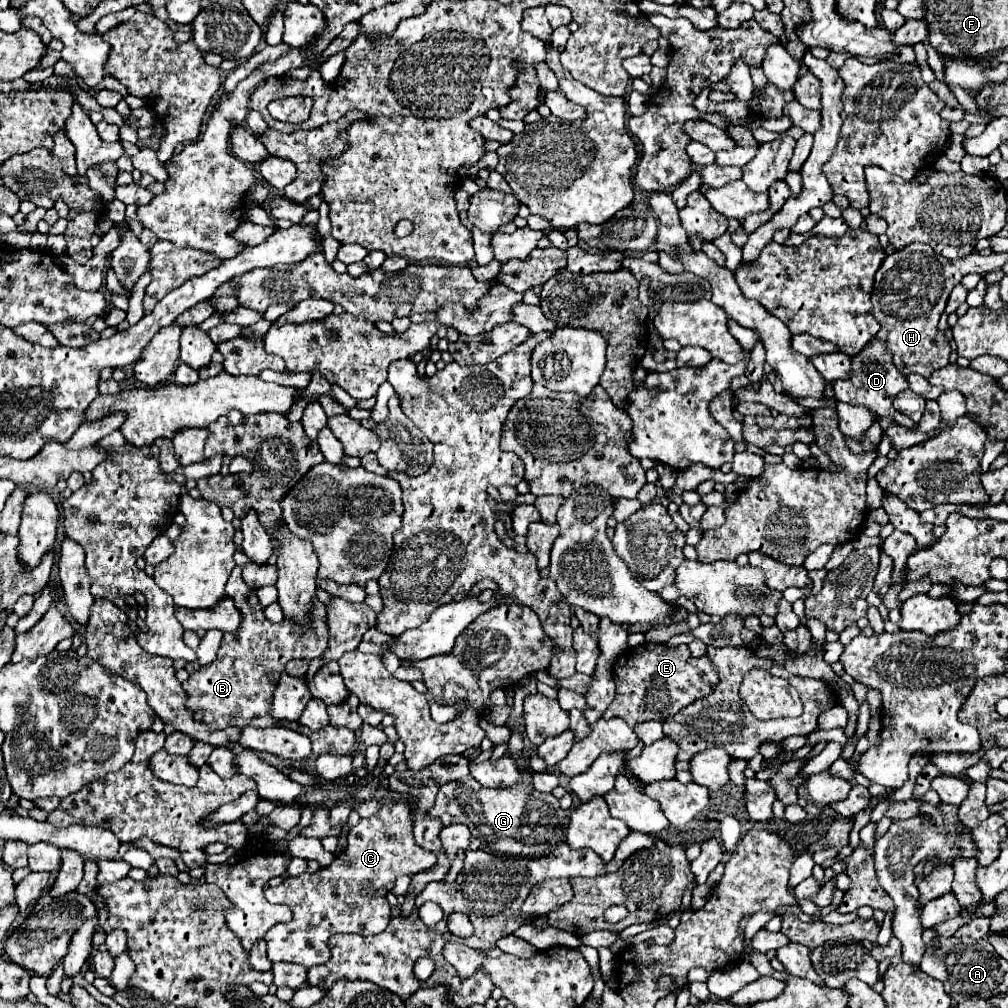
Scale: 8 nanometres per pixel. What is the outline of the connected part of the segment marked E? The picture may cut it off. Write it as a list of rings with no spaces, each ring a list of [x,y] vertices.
[[[641,644],[637,648],[629,648],[627,652],[623,652],[615,664],[613,664],[613,680],[617,684],[617,696],[615,700],[611,702],[611,706],[607,708],[607,712],[603,714],[603,718],[611,718],[611,716],[619,716],[623,718],[631,728],[641,724],[641,722],[647,722],[647,720],[667,720],[671,716],[675,716],[681,708],[689,706],[691,702],[699,700],[699,698],[705,698],[709,696],[715,686],[717,686],[717,674],[715,674],[715,668],[711,666],[711,660],[707,656],[701,656],[701,658],[693,658],[687,644],[681,644],[677,648],[663,648],[661,644]]]

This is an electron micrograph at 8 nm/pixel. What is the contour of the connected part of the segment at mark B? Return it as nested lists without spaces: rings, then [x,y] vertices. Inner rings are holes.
[[[236,565],[231,572],[231,578],[227,582],[227,596],[231,596],[237,606],[243,610],[243,630],[239,630],[239,634],[225,634],[223,636],[223,642],[221,642],[221,648],[219,648],[219,654],[217,654],[217,660],[207,664],[207,666],[201,666],[199,672],[191,674],[191,678],[183,684],[185,692],[187,692],[187,707],[189,710],[205,710],[205,716],[203,720],[215,728],[227,728],[229,724],[233,726],[259,726],[259,728],[265,728],[265,726],[287,726],[295,732],[301,732],[305,736],[311,738],[311,744],[313,744],[313,754],[345,754],[345,756],[351,756],[359,750],[357,746],[357,738],[355,738],[355,732],[347,730],[347,728],[333,728],[333,726],[325,726],[323,730],[309,730],[307,726],[301,726],[299,722],[287,722],[287,720],[275,720],[271,718],[267,706],[271,704],[271,694],[275,690],[275,684],[279,682],[279,672],[283,672],[285,664],[293,658],[319,658],[319,654],[323,654],[323,650],[327,648],[327,642],[329,642],[329,626],[327,626],[327,618],[325,618],[325,604],[317,602],[315,604],[315,634],[311,634],[311,630],[303,630],[299,626],[291,626],[289,620],[283,620],[279,624],[275,622],[269,622],[265,616],[263,616],[263,606],[259,602],[259,596],[257,596],[257,588],[245,584],[243,580],[243,568]]]

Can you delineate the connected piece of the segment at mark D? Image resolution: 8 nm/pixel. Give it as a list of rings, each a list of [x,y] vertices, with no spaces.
[[[873,338],[859,354],[855,354],[851,358],[851,374],[847,380],[835,380],[833,382],[833,392],[835,392],[835,398],[839,402],[863,404],[863,406],[871,408],[879,418],[891,416],[897,424],[901,424],[905,428],[915,428],[915,424],[903,412],[895,410],[895,406],[893,406],[893,400],[899,394],[899,390],[907,390],[907,388],[909,388],[907,378],[899,370],[895,370],[893,354],[891,354],[887,342],[881,338]]]

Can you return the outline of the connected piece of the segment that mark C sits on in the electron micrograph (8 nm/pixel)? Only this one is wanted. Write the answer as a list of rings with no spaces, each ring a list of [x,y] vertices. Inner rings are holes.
[[[397,802],[397,804],[383,804],[381,810],[371,816],[363,818],[347,836],[347,846],[345,850],[329,864],[329,868],[321,868],[315,874],[299,874],[295,878],[285,878],[281,884],[269,886],[265,890],[265,898],[271,904],[283,904],[291,908],[293,920],[287,924],[275,924],[267,934],[267,956],[271,962],[295,962],[303,964],[307,968],[323,964],[331,958],[329,950],[329,938],[335,934],[343,932],[353,932],[353,934],[379,934],[387,928],[389,918],[391,918],[391,906],[385,900],[385,894],[393,888],[397,876],[407,874],[413,876],[421,870],[429,870],[431,866],[437,864],[437,854],[423,850],[417,846],[413,838],[413,820],[411,820],[411,806],[407,802]]]

